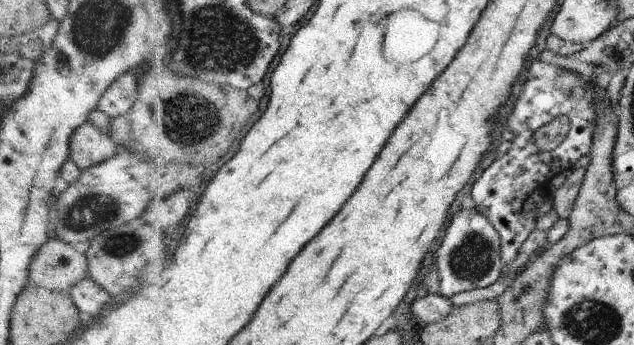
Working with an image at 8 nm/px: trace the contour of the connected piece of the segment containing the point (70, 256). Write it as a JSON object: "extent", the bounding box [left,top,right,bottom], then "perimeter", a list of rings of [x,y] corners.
{"extent":[29,238,89,292],"perimeter":[[[48,238],[29,264],[29,283],[53,291],[68,292],[72,286],[79,284],[83,278],[89,276],[88,272],[85,254],[79,253],[71,244],[61,239]]]}

